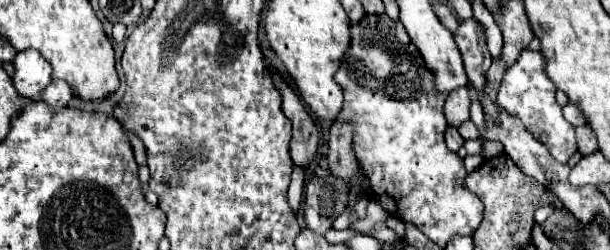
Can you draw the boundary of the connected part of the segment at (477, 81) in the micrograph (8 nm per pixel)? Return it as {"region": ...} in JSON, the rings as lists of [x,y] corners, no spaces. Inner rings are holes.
{"region":[[[474,19],[460,21],[460,25],[458,25],[456,33],[454,33],[454,41],[456,41],[456,45],[458,45],[460,53],[462,53],[468,79],[476,87],[476,91],[480,95],[484,113],[496,117],[498,115],[498,107],[482,91],[484,81],[486,81],[486,71],[488,71],[488,67],[492,63],[492,57],[490,57],[490,53],[486,49],[486,43],[484,43],[482,27]]]}

